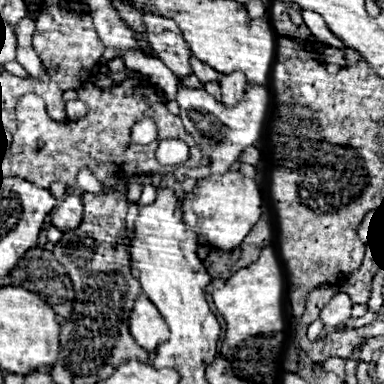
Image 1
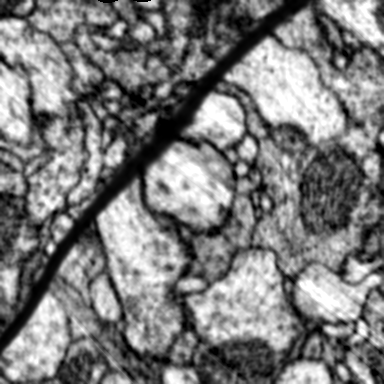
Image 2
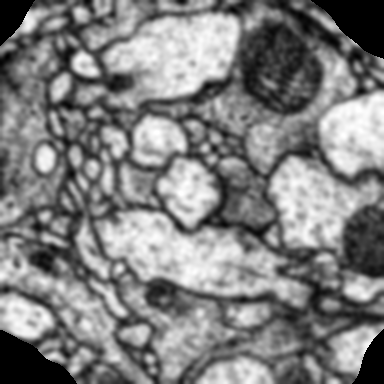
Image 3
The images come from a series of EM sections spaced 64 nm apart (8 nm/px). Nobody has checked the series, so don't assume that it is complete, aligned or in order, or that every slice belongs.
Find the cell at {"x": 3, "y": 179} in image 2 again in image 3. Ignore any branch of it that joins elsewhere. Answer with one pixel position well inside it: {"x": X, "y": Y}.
{"x": 81, "y": 359}

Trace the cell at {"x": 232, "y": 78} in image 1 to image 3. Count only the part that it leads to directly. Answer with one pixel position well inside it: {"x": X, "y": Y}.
{"x": 115, "y": 138}

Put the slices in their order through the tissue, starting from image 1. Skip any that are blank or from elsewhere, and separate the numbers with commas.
1, 2, 3

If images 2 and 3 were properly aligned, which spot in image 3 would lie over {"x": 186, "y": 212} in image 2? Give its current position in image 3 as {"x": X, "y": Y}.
{"x": 210, "y": 209}

